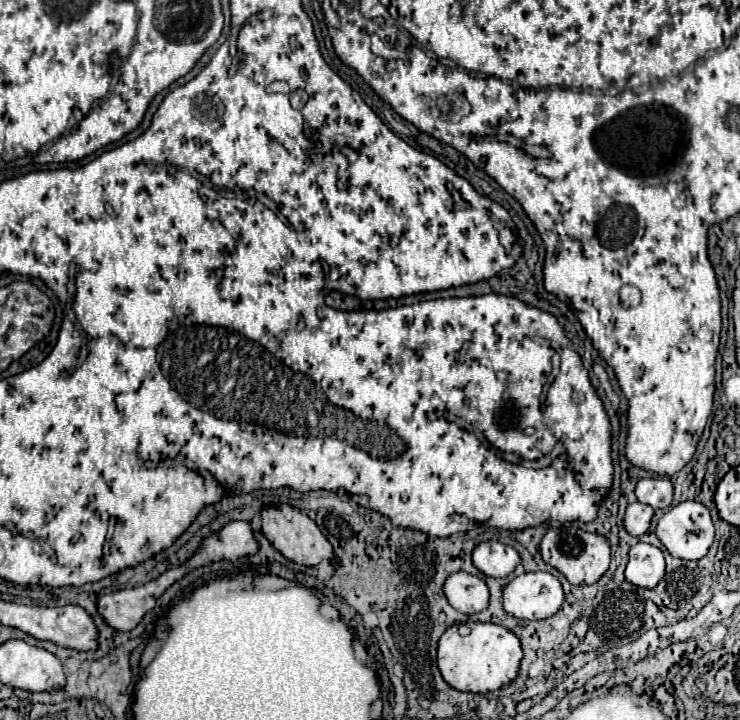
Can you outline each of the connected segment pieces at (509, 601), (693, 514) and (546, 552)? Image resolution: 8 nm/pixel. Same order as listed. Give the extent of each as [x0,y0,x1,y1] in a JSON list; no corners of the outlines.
[[503,572,565,620],[657,500,715,560],[541,524,611,586]]

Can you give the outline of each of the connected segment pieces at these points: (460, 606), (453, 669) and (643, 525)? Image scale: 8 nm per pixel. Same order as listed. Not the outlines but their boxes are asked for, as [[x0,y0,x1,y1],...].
[[445,572,489,614],[437,622,523,694],[625,502,653,536]]

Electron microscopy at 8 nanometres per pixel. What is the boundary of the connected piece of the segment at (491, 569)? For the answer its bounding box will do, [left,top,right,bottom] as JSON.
[473,542,521,578]

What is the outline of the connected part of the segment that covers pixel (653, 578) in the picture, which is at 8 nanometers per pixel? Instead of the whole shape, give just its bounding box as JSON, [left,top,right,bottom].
[625,544,665,588]

